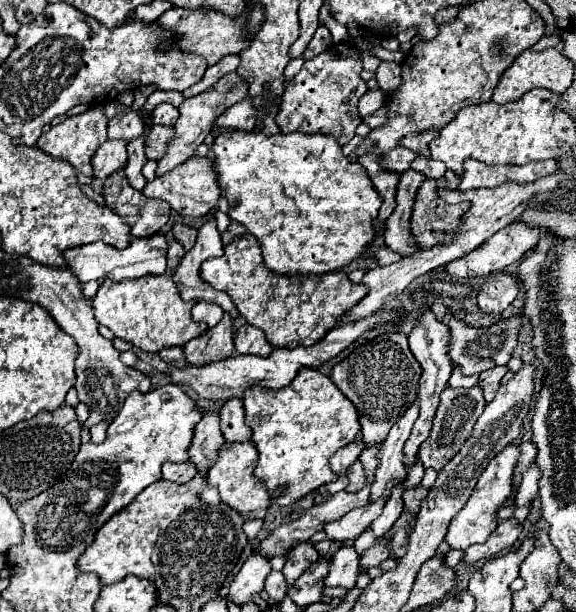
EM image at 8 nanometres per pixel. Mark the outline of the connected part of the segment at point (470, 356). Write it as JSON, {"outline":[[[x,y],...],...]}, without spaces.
{"outline":[[[454,315],[448,317],[448,327],[452,331],[452,343],[450,343],[450,359],[456,365],[462,365],[464,375],[478,375],[486,369],[492,369],[494,365],[506,365],[512,357],[512,351],[516,347],[518,331],[522,327],[520,315],[504,317],[500,323],[492,325],[490,329],[468,329],[464,321],[458,321]]]}

